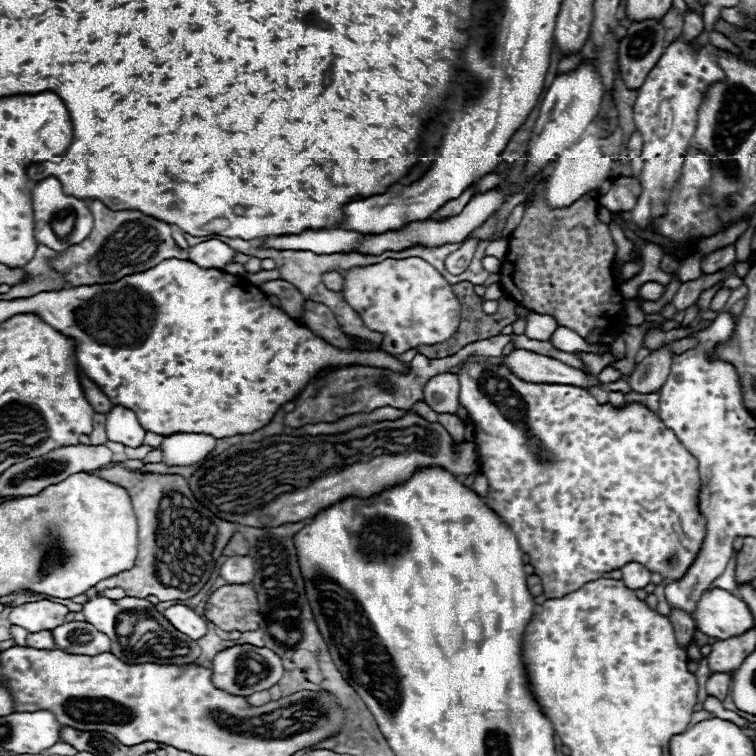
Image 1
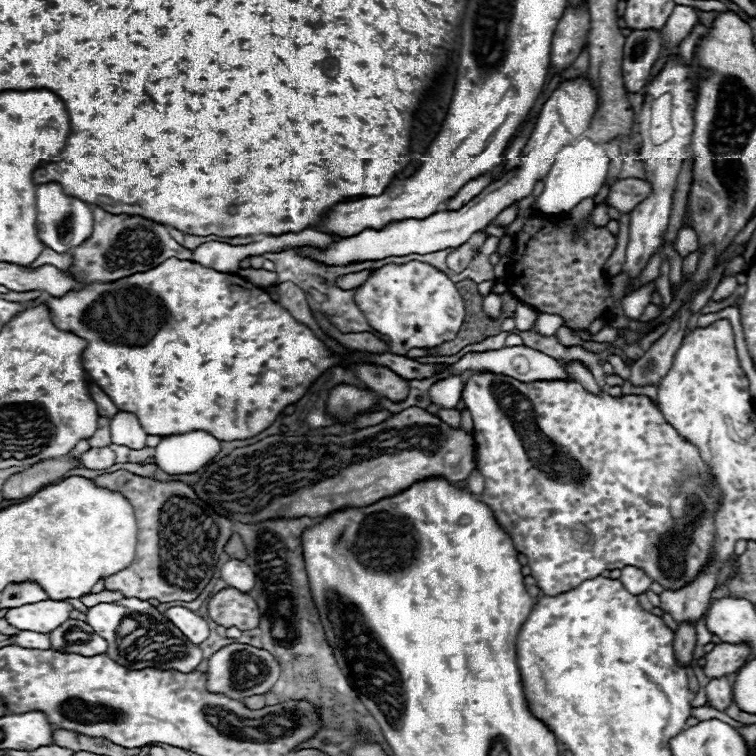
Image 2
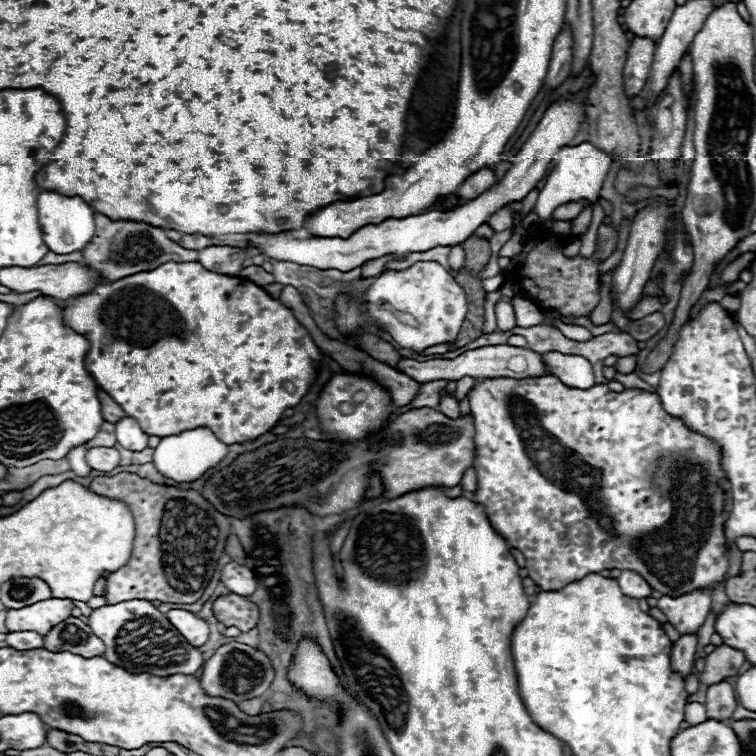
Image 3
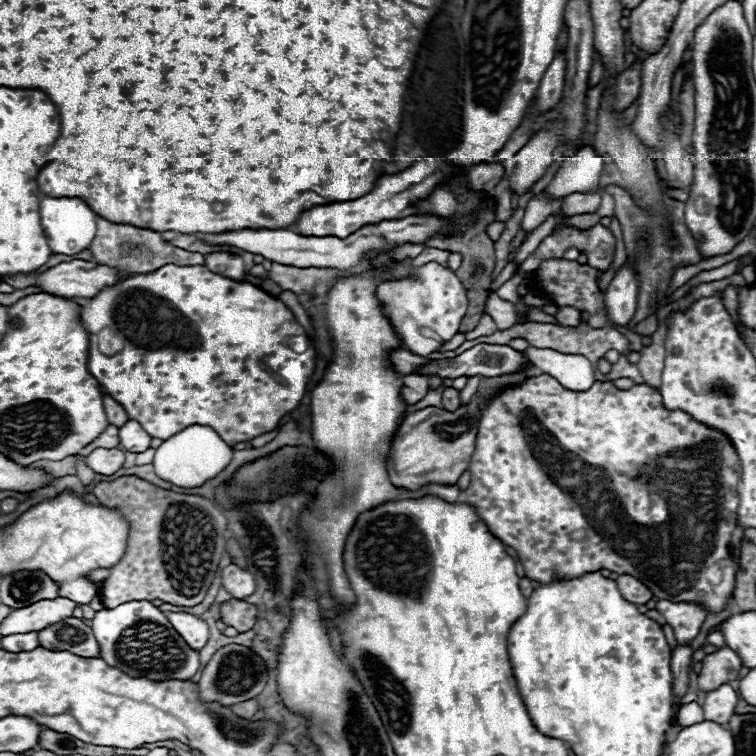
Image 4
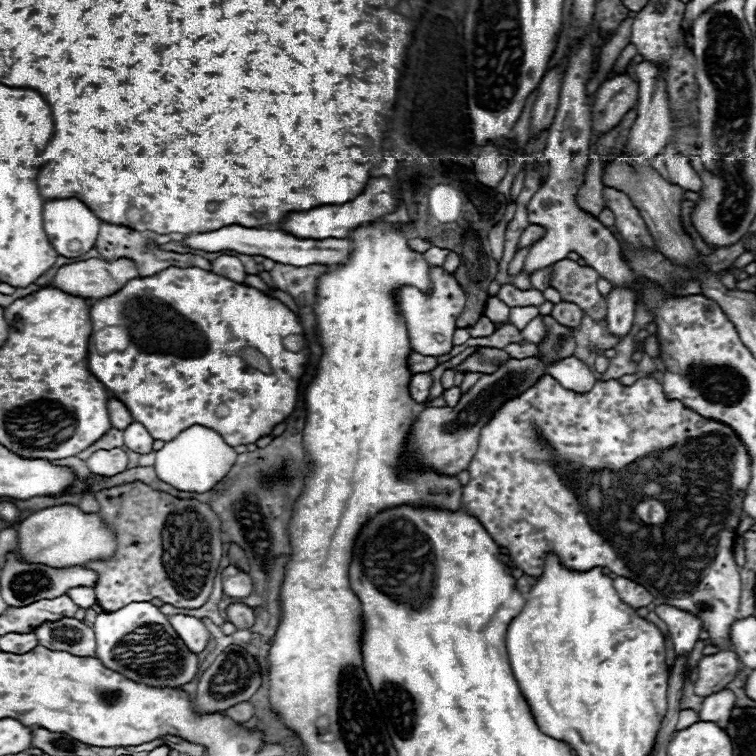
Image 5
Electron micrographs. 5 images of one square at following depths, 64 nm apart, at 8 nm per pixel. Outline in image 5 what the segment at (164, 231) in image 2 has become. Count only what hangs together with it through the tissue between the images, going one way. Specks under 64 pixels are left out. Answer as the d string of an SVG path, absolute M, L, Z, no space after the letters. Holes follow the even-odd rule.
M102 222L100 226L100 234L98 234L98 240L96 240L96 246L94 246L104 260L116 260L116 258L132 258L136 262L136 268L140 270L142 276L154 276L156 272L162 272L170 266L176 266L176 268L202 268L202 270L210 270L210 262L204 260L202 256L196 256L196 254L178 254L178 252L162 252L158 250L158 246L154 244L152 236L146 236L146 234L140 234L132 228L126 228L126 226L112 226L112 224L106 224Z

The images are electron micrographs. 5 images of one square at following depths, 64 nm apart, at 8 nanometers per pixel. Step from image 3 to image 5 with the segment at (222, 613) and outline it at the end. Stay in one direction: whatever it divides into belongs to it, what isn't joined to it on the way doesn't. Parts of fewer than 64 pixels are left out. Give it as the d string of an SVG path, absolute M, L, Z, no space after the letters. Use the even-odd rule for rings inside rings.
M232 604L226 608L226 620L236 628L250 628L254 624L254 610L246 604Z

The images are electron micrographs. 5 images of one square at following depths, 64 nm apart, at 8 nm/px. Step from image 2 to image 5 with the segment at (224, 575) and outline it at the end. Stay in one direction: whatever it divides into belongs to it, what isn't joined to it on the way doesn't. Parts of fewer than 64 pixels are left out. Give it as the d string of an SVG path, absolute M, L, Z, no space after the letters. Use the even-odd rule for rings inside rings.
M228 566L222 572L222 588L224 594L230 598L246 598L252 594L254 586L248 574L244 574L242 570L238 570L236 566Z

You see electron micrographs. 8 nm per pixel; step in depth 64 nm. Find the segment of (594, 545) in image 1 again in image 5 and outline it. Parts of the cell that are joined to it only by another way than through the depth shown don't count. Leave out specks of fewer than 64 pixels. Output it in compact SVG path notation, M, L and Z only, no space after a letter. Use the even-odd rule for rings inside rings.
M548 376L532 386L532 390L520 394L520 398L512 398L512 402L506 402L492 416L492 422L488 422L488 426L484 426L484 430L480 432L478 450L468 466L470 480L462 492L462 508L484 526L484 530L498 546L508 550L510 560L524 574L538 578L542 574L546 552L558 554L560 562L570 570L584 572L596 566L604 566L618 576L642 584L656 598L656 604L668 604L698 616L702 620L702 630L710 634L710 644L728 650L730 626L734 624L734 620L738 620L740 608L740 566L734 562L734 538L744 516L744 496L750 484L750 466L750 454L730 426L704 418L678 400L668 400L662 384L654 378L642 376L632 386L624 386L618 380L596 382L590 392L578 394L566 390L558 384L558 380Z

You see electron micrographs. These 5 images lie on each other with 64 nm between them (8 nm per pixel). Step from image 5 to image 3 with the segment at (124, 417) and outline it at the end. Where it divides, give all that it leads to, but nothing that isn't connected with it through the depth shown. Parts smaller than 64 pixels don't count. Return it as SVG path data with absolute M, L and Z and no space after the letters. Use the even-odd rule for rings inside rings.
M98 388L98 398L100 398L100 406L102 406L102 416L104 416L106 422L116 424L118 420L122 420L126 416L124 410L104 390L100 390L100 388Z

